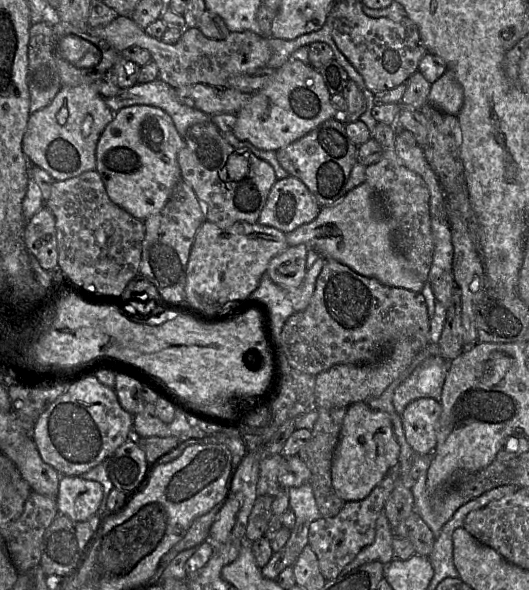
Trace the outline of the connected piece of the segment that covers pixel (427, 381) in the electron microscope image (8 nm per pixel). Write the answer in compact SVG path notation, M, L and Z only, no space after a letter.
M441 355L430 356L419 364L394 392L392 402L396 412L401 415L409 403L419 398L433 398L440 402L447 364Z

